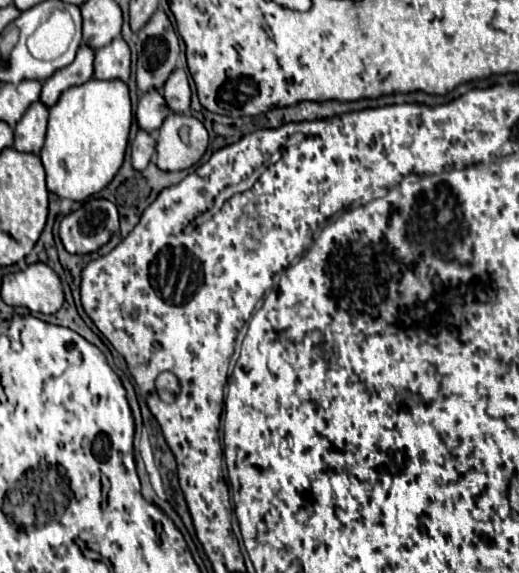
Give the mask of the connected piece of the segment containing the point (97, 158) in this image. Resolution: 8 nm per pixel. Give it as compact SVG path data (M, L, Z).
M90 79L84 85L70 87L68 91L64 91L58 103L50 107L46 143L40 153L42 165L46 169L48 191L56 193L62 199L70 199L70 201L84 201L90 195L102 191L122 167L130 125L132 125L132 105L130 105L128 87L124 81Z

